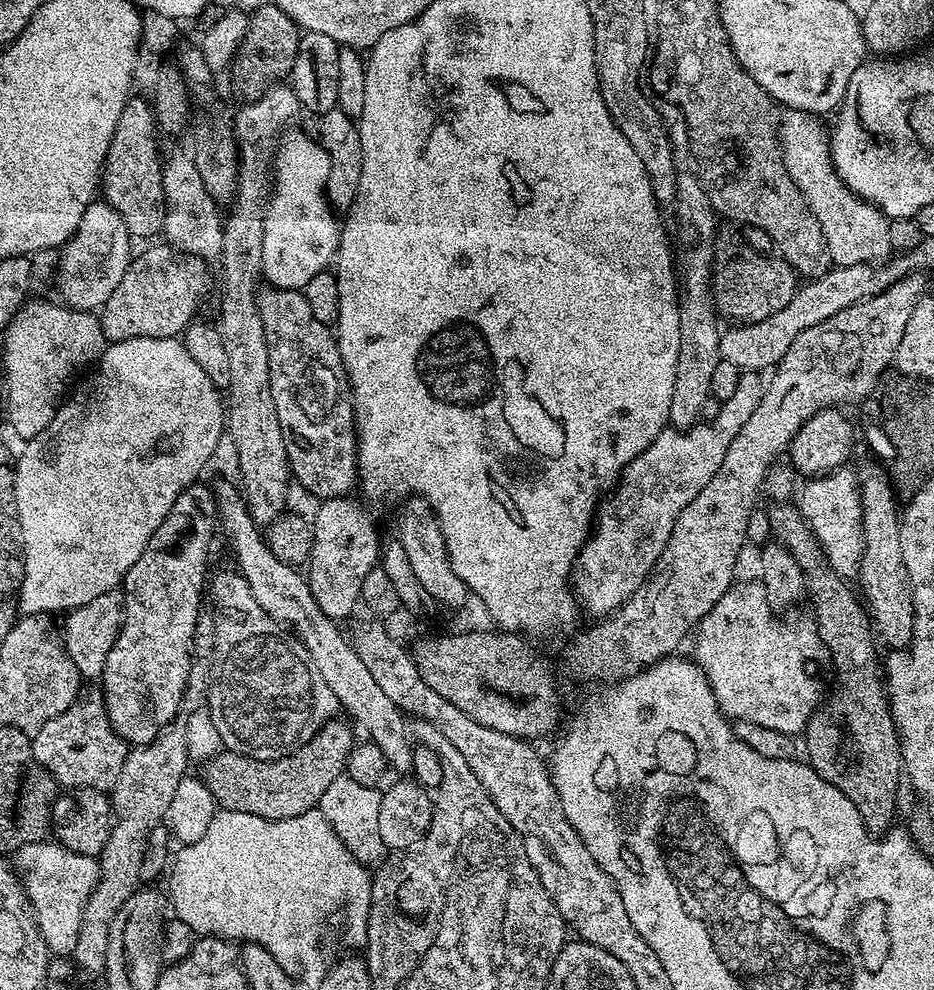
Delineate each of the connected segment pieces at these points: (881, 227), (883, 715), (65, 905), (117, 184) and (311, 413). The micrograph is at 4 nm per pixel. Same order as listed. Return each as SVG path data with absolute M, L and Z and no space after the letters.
M793 108L783 114L785 116L778 120L778 135L784 165L798 190L802 190L814 218L818 218L818 226L822 226L822 238L826 238L833 265L846 268L883 261L893 251L888 229L890 221L877 205L854 196L842 182L832 164L832 141L829 129L824 129L820 121L823 119L811 112Z
M799 507L776 508L769 515L771 535L779 543L794 554L798 566L802 566L808 581L811 611L814 613L816 629L826 646L830 657L831 671L836 671L836 684L832 693L827 693L826 699L817 707L815 714L810 718L807 728L802 733L804 748L808 751L807 763L830 786L842 790L850 802L858 810L862 822L873 834L883 834L893 827L892 819L896 816L896 795L902 784L902 761L900 758L900 735L896 733L896 723L892 721L892 714L888 706L888 694L885 683L882 681L882 670L876 666L877 641L874 639L874 629L870 623L869 613L865 605L847 588L845 581L837 576L828 567L823 555L818 551L818 545L812 539L808 524L800 515Z
M43 840L19 848L14 854L14 864L23 877L29 905L49 953L56 956L73 955L78 942L78 930L81 929L82 910L100 877L99 859L78 854L54 840Z
M130 98L118 118L114 138L102 169L102 196L126 222L134 238L157 236L164 231L165 194L161 149L156 149L157 122L147 103Z
M271 286L265 287L257 295L256 305L262 318L262 330L266 338L266 354L270 362L270 394L274 394L274 406L278 410L278 426L284 435L284 445L288 455L288 470L293 481L296 480L312 496L319 498L344 498L349 495L352 487L358 484L358 469L356 467L356 413L352 411L352 398L348 386L348 377L344 375L344 363L340 357L340 351L336 345L336 337L333 329L327 324L318 322L310 306L306 302L303 291L294 289L280 289Z

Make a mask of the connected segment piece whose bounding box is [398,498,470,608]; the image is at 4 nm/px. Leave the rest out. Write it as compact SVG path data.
M408 498L400 508L400 533L398 539L402 550L406 550L406 558L410 558L410 567L422 582L425 590L433 596L437 605L448 608L460 608L470 600L468 587L454 574L454 566L448 557L446 542L442 538L440 523L427 500L423 498Z

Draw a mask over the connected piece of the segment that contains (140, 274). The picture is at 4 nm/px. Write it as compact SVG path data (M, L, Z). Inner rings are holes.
M164 242L139 253L98 313L106 340L179 337L197 319L196 311L208 296L212 284L208 268L197 256L186 256Z

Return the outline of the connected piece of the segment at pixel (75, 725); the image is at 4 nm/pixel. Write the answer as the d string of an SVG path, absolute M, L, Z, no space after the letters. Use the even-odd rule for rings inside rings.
M87 694L77 696L76 701L65 712L58 714L58 718L50 718L50 722L43 724L34 733L32 746L34 758L37 759L41 767L49 772L60 786L68 790L74 788L111 790L115 788L116 780L120 776L120 771L130 751L129 745L121 740L110 726L108 715L104 709L104 698L100 694L92 697L88 697Z

